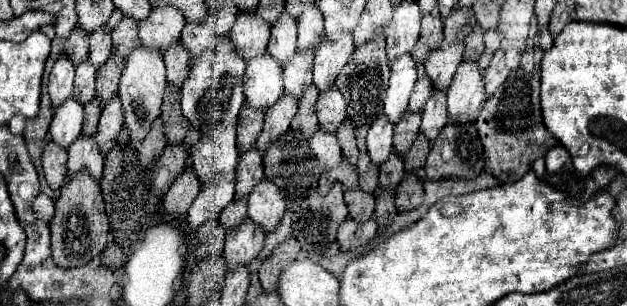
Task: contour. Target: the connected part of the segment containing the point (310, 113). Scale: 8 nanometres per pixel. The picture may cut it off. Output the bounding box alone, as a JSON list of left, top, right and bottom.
[293,86,317,138]

